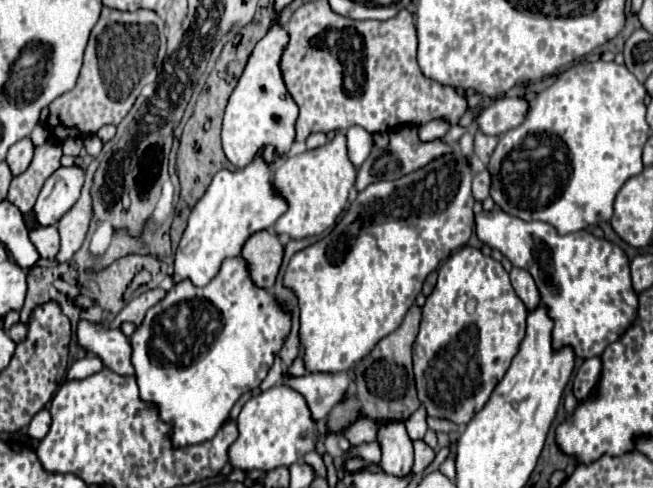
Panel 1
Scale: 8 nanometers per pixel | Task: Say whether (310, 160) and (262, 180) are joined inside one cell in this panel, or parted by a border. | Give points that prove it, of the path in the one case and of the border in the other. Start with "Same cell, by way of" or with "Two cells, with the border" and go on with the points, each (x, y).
Two cells, with the border (273, 231), (274, 224), (278, 221), (278, 218), (283, 216), (286, 210), (288, 210), (288, 202), (274, 188), (275, 161)

